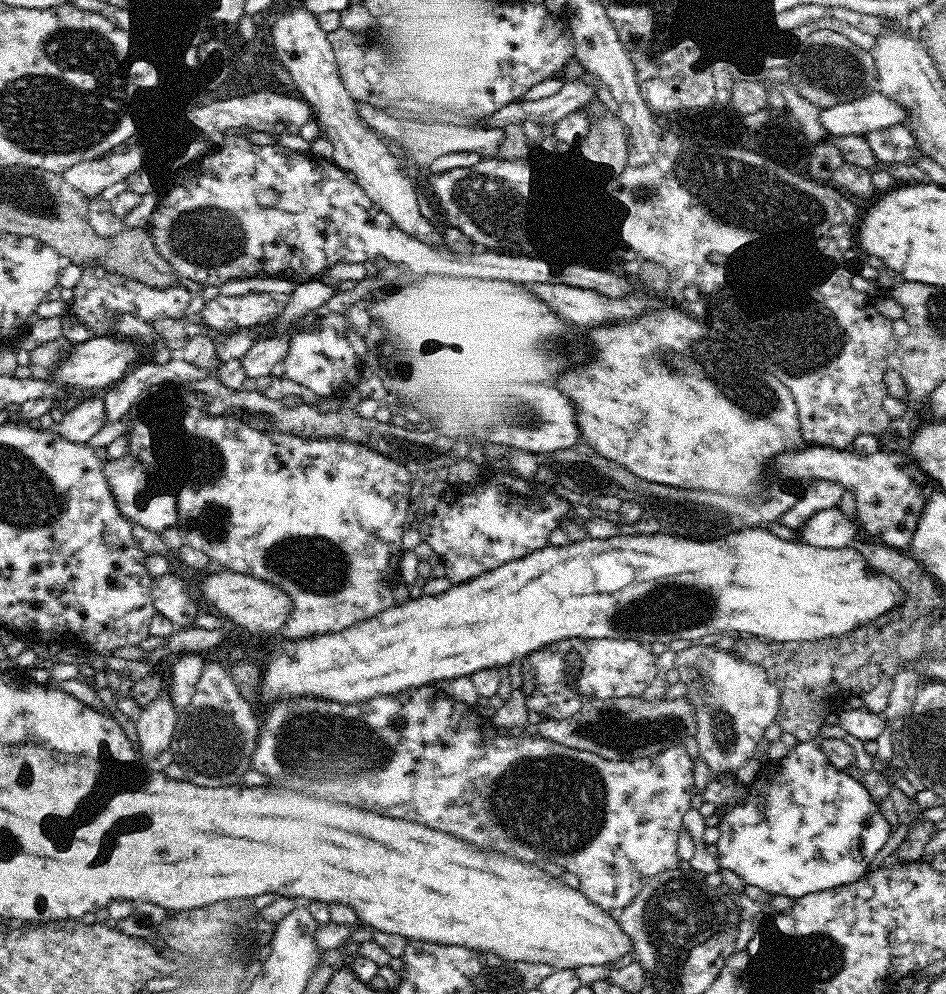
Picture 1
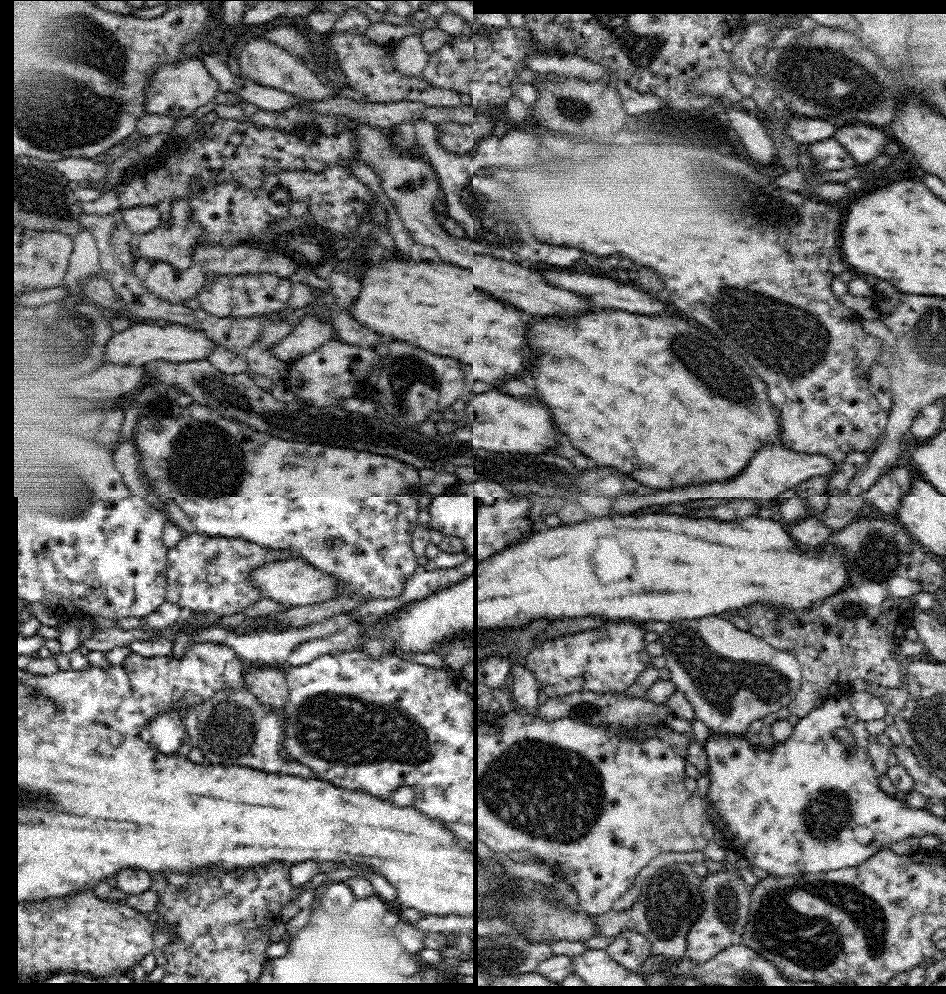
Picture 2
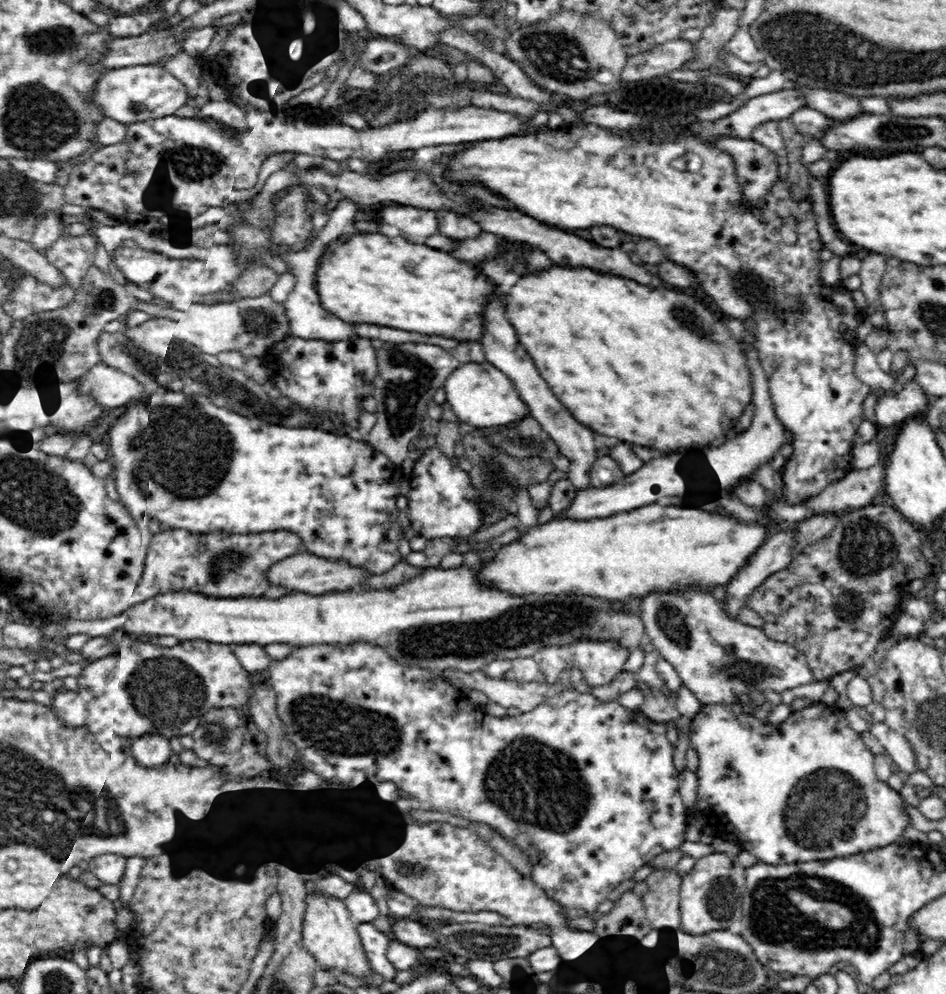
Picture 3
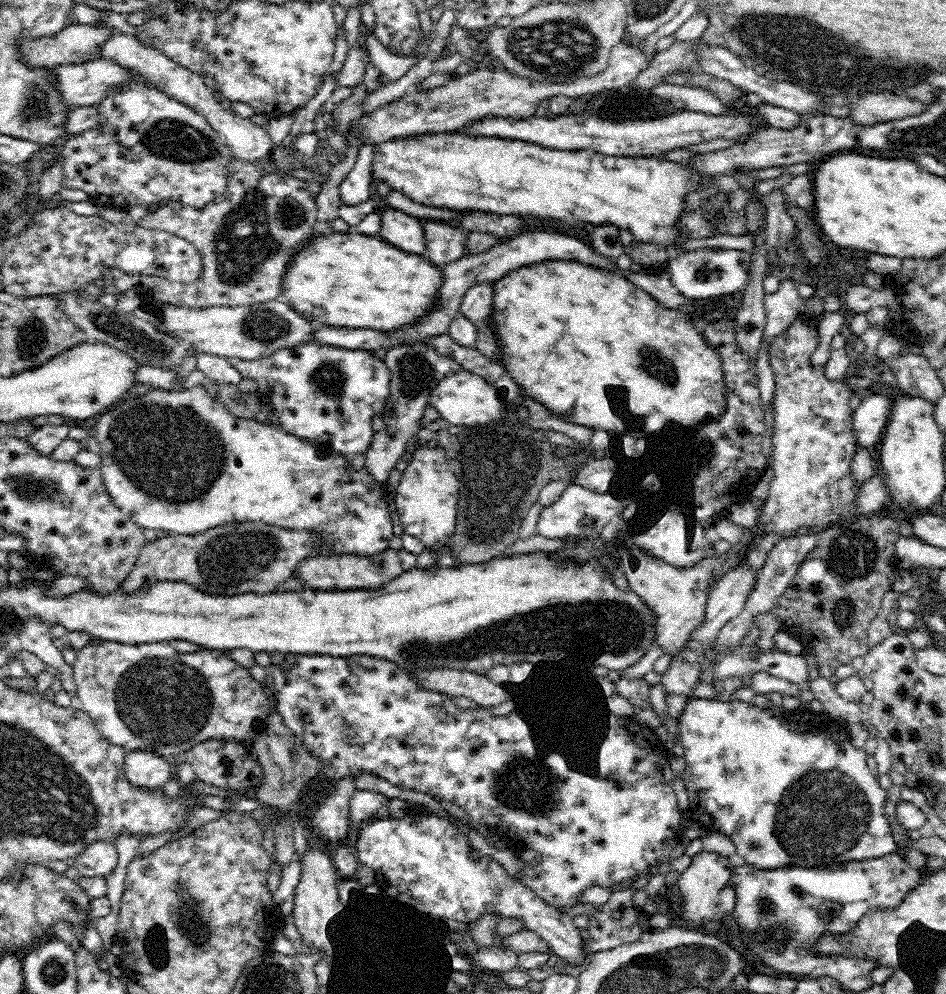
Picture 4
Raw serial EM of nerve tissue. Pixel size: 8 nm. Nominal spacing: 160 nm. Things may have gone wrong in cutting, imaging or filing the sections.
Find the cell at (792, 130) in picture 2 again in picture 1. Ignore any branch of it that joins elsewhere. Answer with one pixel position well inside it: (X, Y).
(874, 111)

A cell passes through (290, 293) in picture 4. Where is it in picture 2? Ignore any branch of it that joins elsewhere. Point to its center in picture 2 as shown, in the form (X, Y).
(453, 313)

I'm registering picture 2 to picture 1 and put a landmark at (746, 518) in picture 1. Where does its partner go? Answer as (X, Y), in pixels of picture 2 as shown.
(751, 510)

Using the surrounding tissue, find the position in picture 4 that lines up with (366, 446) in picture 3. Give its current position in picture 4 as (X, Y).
(363, 456)

